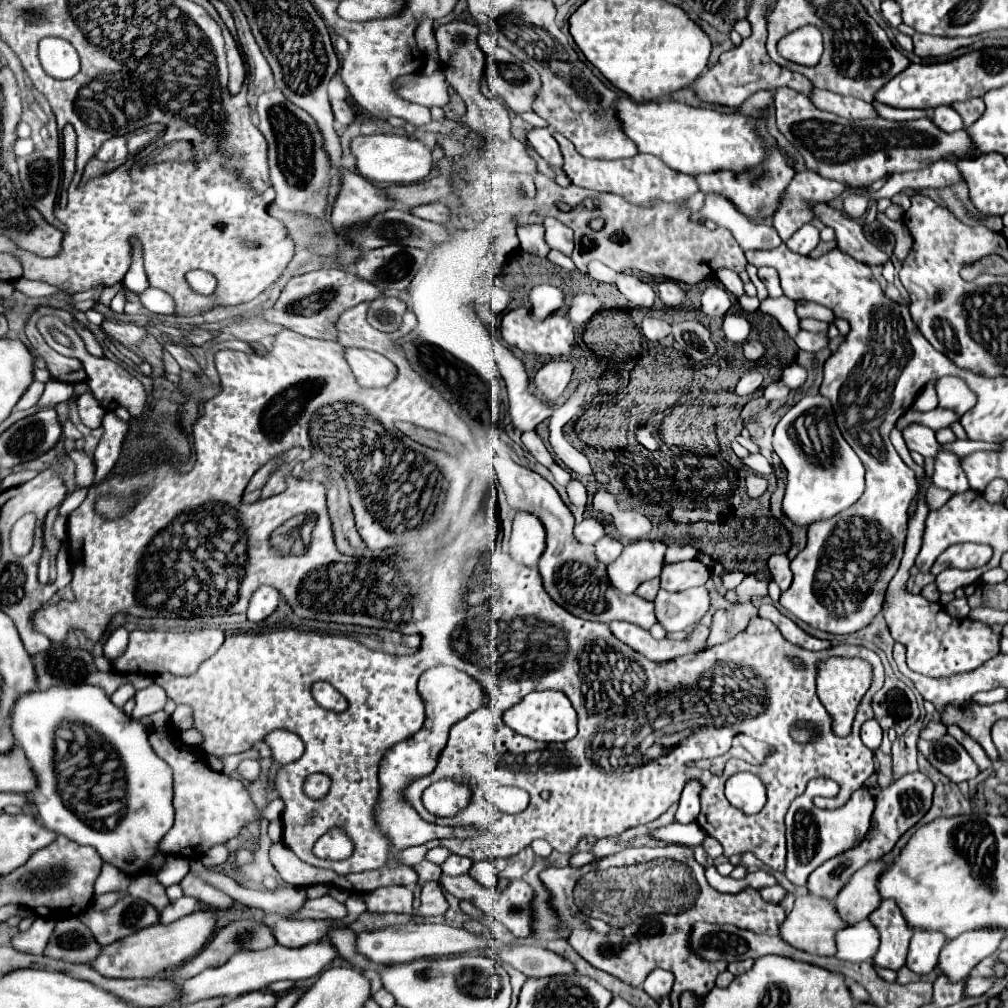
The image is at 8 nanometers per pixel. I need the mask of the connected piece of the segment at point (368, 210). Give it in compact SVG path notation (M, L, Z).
M334 166L334 170L342 174L342 190L330 218L336 234L342 234L342 230L346 230L346 226L354 226L354 222L366 222L366 218L374 218L374 214L394 208L394 202L386 198L386 192L360 174L338 166Z

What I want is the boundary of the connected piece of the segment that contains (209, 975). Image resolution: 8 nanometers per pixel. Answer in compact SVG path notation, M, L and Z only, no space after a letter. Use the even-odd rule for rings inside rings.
M306 944L302 948L286 948L286 946L270 946L270 950L238 950L234 958L230 958L224 966L218 966L214 970L204 970L198 976L186 980L182 984L184 998L182 1004L186 1002L196 1002L202 998L214 998L214 996L240 996L246 992L254 990L264 990L270 982L276 980L304 980L320 974L326 964L330 964L336 958L336 948L330 944Z

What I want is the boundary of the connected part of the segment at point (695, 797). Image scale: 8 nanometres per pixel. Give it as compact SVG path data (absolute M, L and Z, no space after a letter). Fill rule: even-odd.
M698 780L686 782L682 796L680 796L678 810L674 814L676 822L694 822L698 818L698 814L700 814L700 792L702 792L702 784Z

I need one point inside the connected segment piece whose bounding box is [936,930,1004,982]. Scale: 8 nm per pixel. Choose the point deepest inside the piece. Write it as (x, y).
(958, 958)

